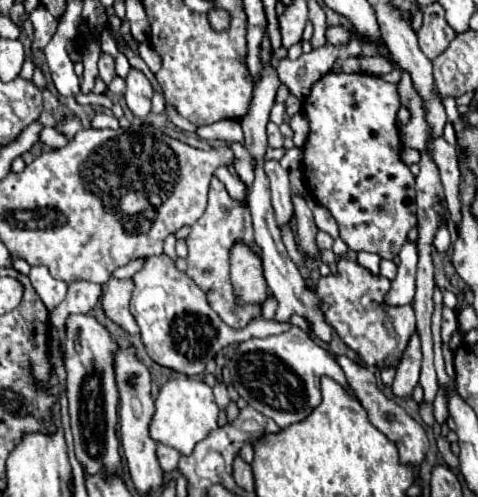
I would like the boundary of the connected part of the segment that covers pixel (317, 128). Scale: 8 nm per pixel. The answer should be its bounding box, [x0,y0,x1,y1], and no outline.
[303,72,417,258]

